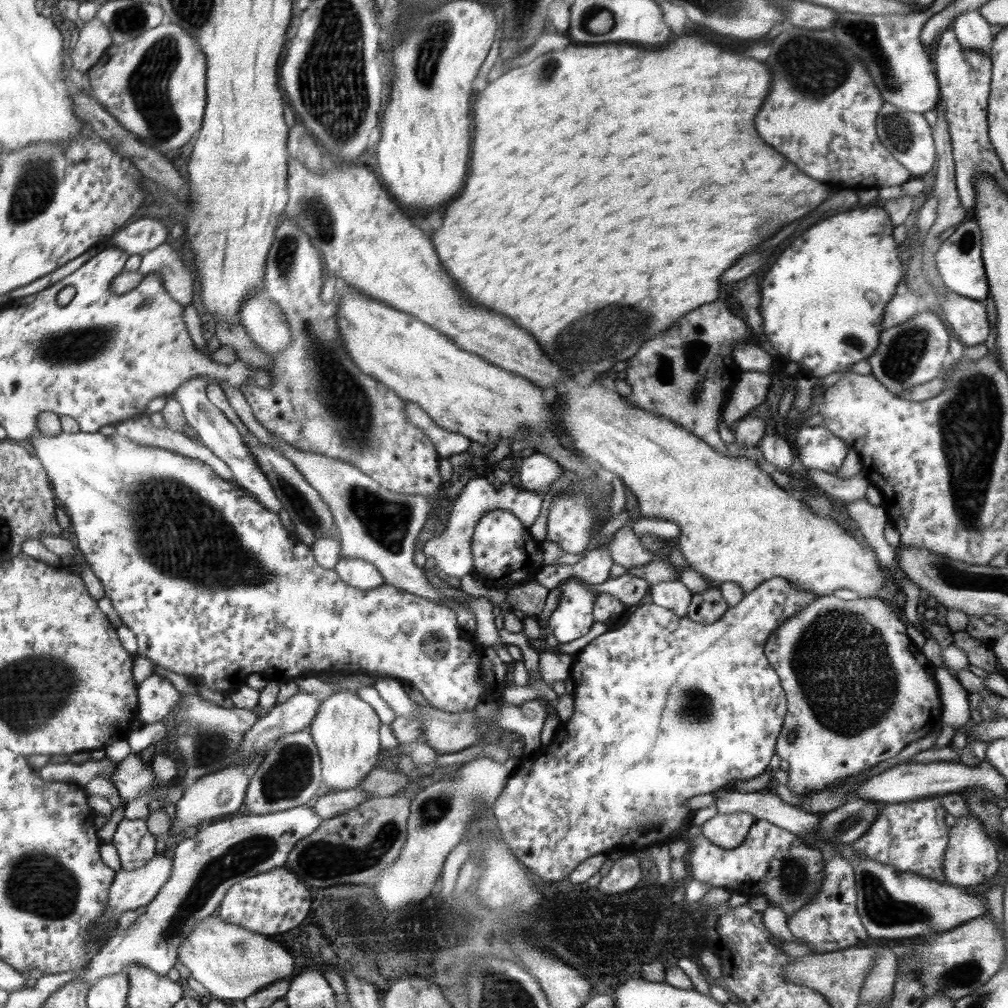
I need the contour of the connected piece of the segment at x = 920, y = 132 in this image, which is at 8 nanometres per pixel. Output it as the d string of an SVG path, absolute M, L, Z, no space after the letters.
M885 102L876 117L876 132L882 146L910 172L912 178L922 178L935 168L937 157L932 129L922 114L903 111L902 108L896 108L894 104Z

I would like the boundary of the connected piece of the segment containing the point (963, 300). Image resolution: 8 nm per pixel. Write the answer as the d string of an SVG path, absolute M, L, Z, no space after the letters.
M946 291L944 295L938 295L937 298L948 324L958 334L965 347L985 342L991 328L988 326L988 314L984 304L952 291Z

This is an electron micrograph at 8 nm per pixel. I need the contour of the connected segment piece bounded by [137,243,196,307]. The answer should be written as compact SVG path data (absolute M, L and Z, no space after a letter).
M167 243L160 244L158 248L143 254L137 271L143 276L162 276L162 286L176 302L183 307L192 304L196 274L184 266L180 254L173 246Z

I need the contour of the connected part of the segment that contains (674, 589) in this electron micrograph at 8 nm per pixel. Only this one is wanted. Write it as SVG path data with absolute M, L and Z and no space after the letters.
M660 582L650 586L652 602L670 609L680 618L686 617L688 606L692 600L692 592L682 582Z

